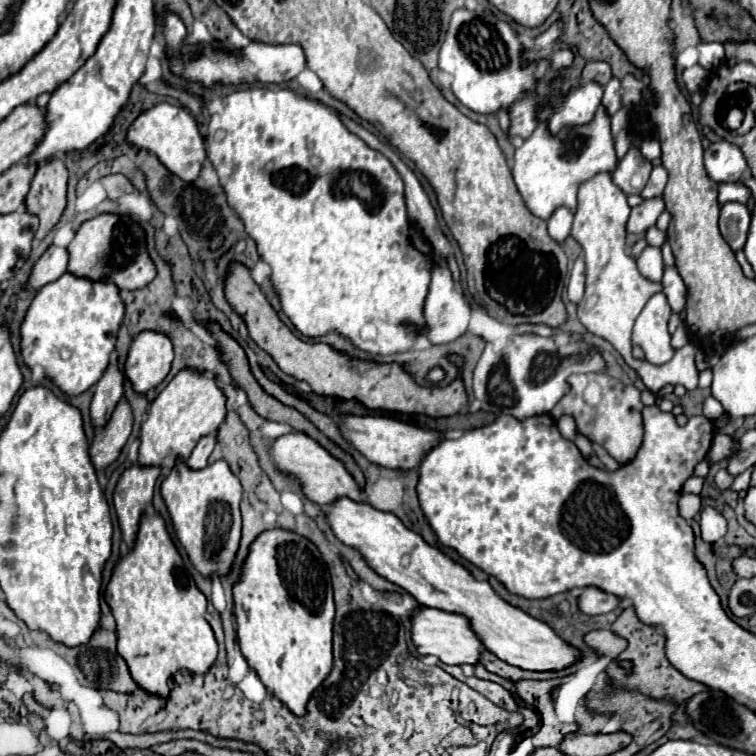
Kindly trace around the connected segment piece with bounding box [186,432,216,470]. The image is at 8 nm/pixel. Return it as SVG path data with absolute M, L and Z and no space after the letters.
M212 432L212 434L204 436L204 438L196 444L196 448L192 450L192 454L190 454L190 458L186 460L186 464L188 464L190 468L194 468L194 470L204 468L204 466L208 464L208 456L210 456L210 452L214 450L214 446L216 446L216 434Z

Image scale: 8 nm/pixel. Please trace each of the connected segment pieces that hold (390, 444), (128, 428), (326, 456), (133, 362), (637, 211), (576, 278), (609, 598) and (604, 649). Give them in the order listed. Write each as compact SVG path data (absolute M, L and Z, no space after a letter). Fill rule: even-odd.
M342 416L340 430L352 442L352 446L358 448L370 462L384 468L400 470L418 468L420 460L424 460L424 456L432 452L432 448L436 448L442 438L438 430L424 430L390 416Z
M126 398L118 402L118 406L112 412L112 418L108 424L94 436L90 446L90 458L94 468L106 468L110 462L114 462L126 444L130 432L132 432L134 416L132 408Z
M290 432L276 438L276 442L272 444L272 456L280 470L296 476L302 482L304 494L312 502L324 506L334 504L342 496L362 502L362 490L352 478L352 474L344 468L344 464L340 464L340 460L336 460L326 448L320 448L320 444L316 444L316 440L312 440L310 436L304 436L302 432Z
M144 330L132 340L124 372L136 392L148 392L168 376L172 360L172 338L158 330Z
M652 198L644 200L640 206L631 209L626 228L632 234L642 234L650 226L656 224L658 216L664 212L664 200L662 198Z
M582 258L574 262L574 268L570 272L570 284L568 284L568 298L578 304L580 296L584 296L584 260Z
M594 586L584 588L584 592L580 594L580 610L584 614L590 614L590 616L612 612L618 608L618 604L620 604L618 596L608 594L608 592L594 588Z
M592 630L584 636L584 640L588 646L596 648L600 654L612 656L612 658L616 658L626 648L626 640L616 636L612 630Z

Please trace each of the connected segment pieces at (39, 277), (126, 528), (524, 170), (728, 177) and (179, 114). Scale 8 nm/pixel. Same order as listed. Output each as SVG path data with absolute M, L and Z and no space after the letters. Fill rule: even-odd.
M48 246L42 258L34 264L28 284L30 288L40 290L44 284L58 280L66 272L66 268L68 268L68 248Z
M136 462L128 470L124 470L124 474L116 484L114 508L118 514L120 530L128 546L134 544L140 516L146 512L146 508L152 502L154 484L158 476L160 476L158 466L142 466Z
M600 106L590 124L564 128L556 136L550 136L546 126L540 124L534 134L516 148L512 174L528 210L538 218L548 220L558 206L568 206L570 210L576 210L578 186L598 172L612 172L616 164L618 160L610 134L610 118Z
M718 140L710 144L710 148L704 154L704 164L708 178L714 182L738 182L748 164L740 148L728 140Z
M164 102L152 106L150 110L140 112L140 116L128 126L126 144L136 150L148 150L150 154L156 154L158 160L184 182L192 182L198 178L202 162L206 158L206 146L198 132L198 124L194 116L180 106L172 106Z

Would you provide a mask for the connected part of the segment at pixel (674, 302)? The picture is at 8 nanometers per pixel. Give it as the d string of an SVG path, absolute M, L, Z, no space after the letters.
M664 266L664 276L662 276L660 284L662 284L662 292L666 294L672 310L682 312L684 304L686 304L686 286L684 286L680 274L676 272L676 268Z

